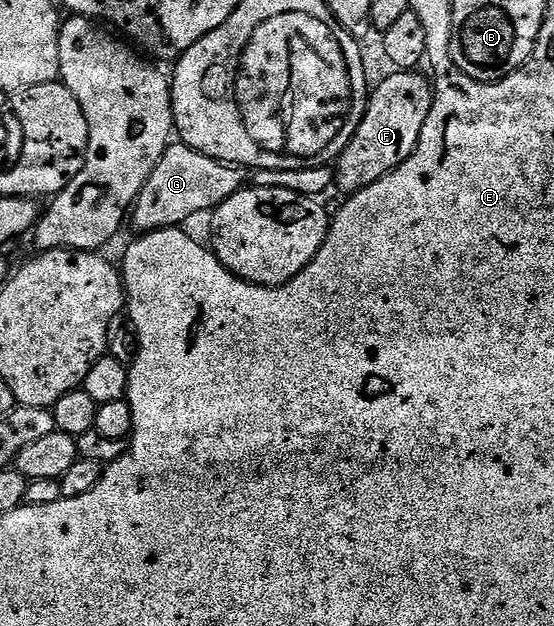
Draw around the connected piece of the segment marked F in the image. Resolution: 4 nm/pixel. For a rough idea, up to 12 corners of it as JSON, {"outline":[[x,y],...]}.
{"outline":[[418,71],[373,86],[339,155],[342,195],[414,153],[435,90]]}

